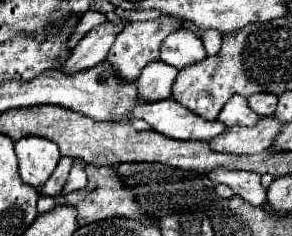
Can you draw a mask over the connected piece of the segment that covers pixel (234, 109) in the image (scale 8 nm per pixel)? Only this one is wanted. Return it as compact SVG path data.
M235 93L235 95L225 103L225 107L221 109L221 113L219 113L217 119L219 119L223 125L233 127L233 125L253 125L253 123L257 123L259 115L249 109L247 97Z

